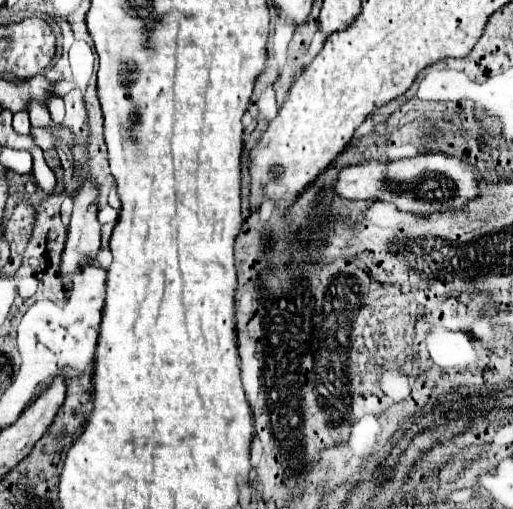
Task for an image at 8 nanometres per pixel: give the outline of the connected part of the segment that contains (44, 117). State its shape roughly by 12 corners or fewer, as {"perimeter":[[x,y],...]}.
{"perimeter":[[32,101],[28,105],[32,127],[48,127],[50,113],[46,105]]}

